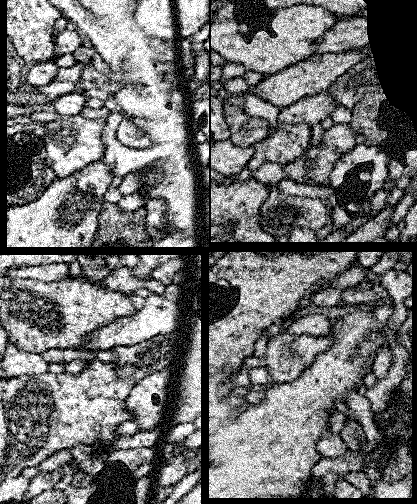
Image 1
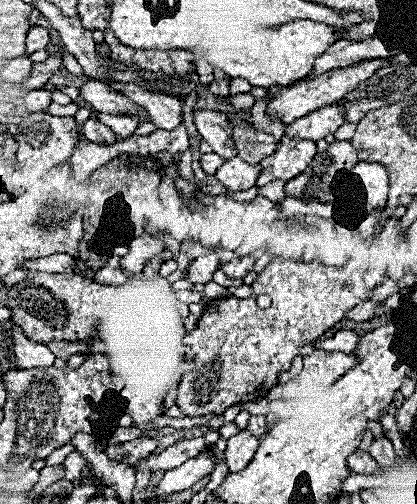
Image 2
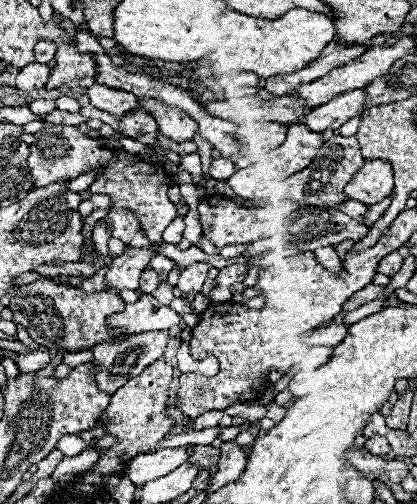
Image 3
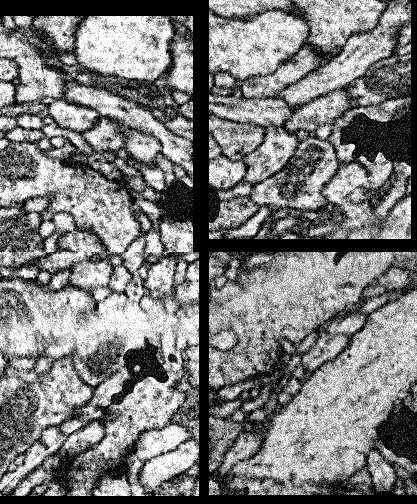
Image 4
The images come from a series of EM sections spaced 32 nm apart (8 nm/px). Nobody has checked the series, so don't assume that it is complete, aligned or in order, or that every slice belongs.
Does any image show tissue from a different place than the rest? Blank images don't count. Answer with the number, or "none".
none

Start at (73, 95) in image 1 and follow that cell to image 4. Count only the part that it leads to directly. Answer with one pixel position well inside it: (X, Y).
(4, 124)

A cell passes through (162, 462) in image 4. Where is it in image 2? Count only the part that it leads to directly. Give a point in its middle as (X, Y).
(177, 480)

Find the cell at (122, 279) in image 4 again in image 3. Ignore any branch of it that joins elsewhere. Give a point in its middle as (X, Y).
(150, 281)

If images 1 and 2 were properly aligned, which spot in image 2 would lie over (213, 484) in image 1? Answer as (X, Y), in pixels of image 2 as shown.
(237, 487)

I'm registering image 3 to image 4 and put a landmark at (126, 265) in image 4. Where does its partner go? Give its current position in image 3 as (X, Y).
(157, 270)

